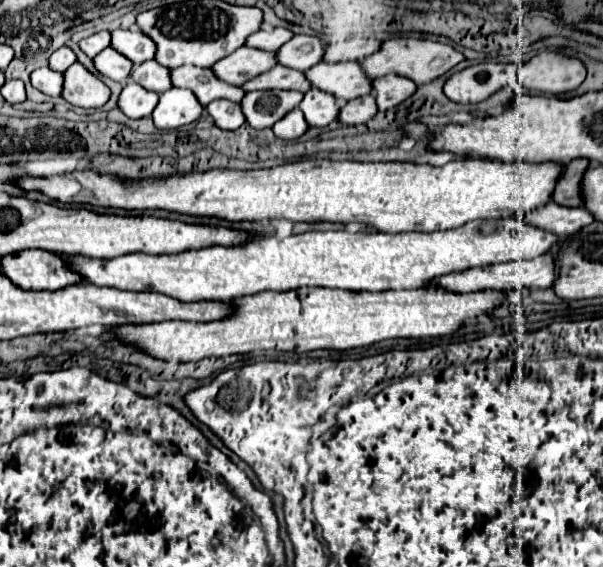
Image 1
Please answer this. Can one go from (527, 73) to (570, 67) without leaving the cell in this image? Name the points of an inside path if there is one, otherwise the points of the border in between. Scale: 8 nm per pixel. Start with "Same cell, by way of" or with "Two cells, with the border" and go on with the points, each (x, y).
Same cell, by way of (549, 75)

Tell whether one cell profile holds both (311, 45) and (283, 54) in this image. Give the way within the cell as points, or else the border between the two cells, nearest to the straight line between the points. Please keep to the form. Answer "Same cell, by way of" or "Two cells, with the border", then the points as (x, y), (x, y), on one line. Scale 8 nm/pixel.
Same cell, by way of (297, 54)

